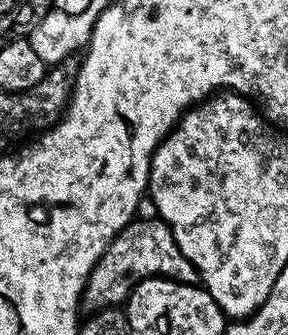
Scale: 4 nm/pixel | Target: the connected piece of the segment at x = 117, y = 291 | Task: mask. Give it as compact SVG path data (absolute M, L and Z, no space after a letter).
M138 217L128 222L115 236L115 240L111 240L87 280L81 294L81 306L89 312L105 310L108 306L120 307L134 286L144 278L172 278L175 282L186 284L196 283L199 278L195 264L191 264L191 260L179 252L173 229L158 217Z

